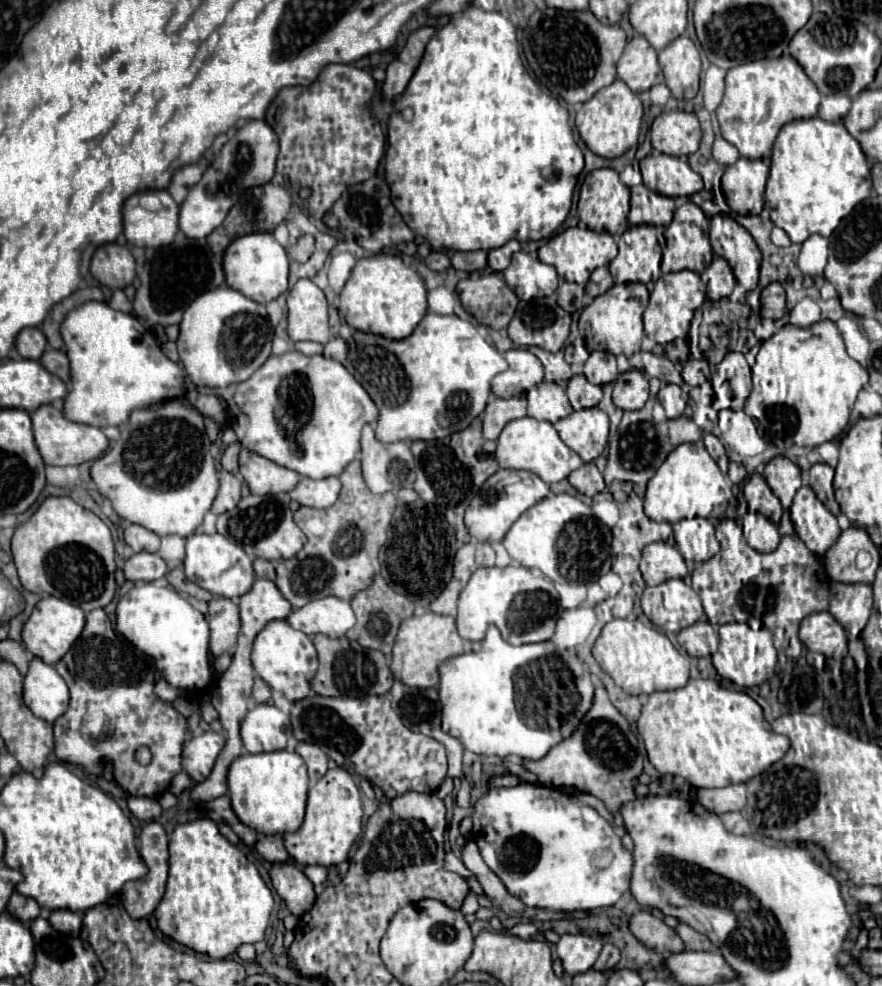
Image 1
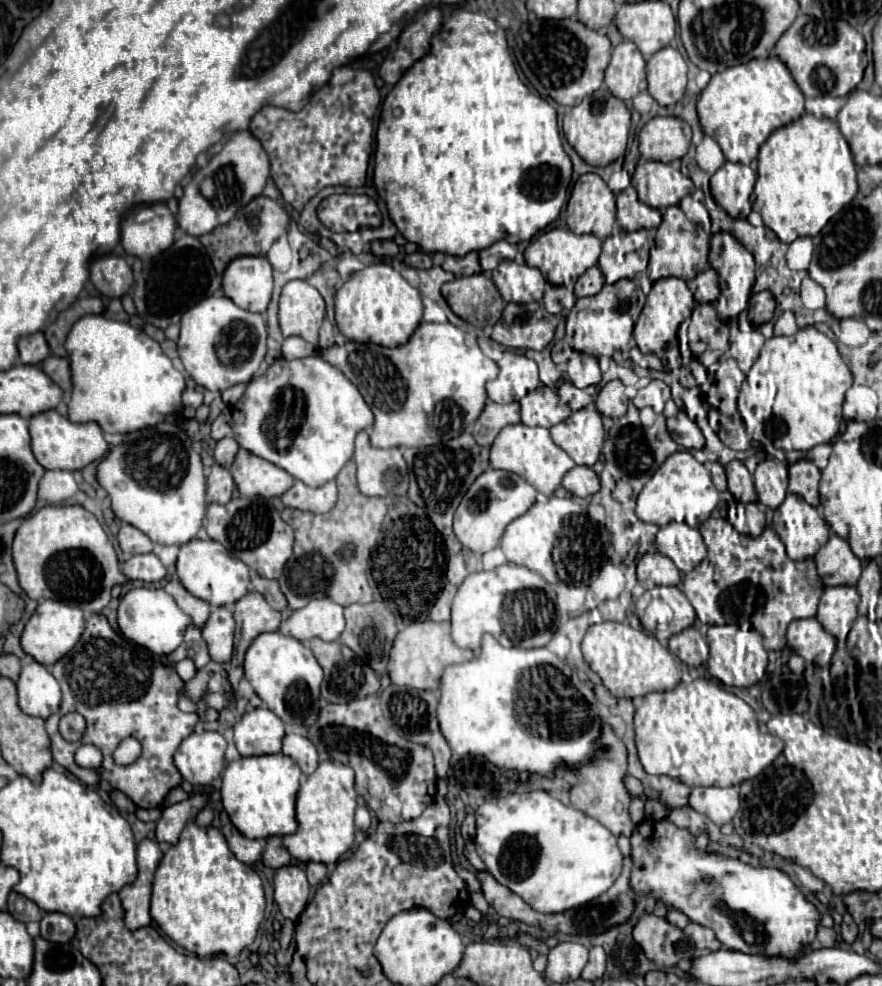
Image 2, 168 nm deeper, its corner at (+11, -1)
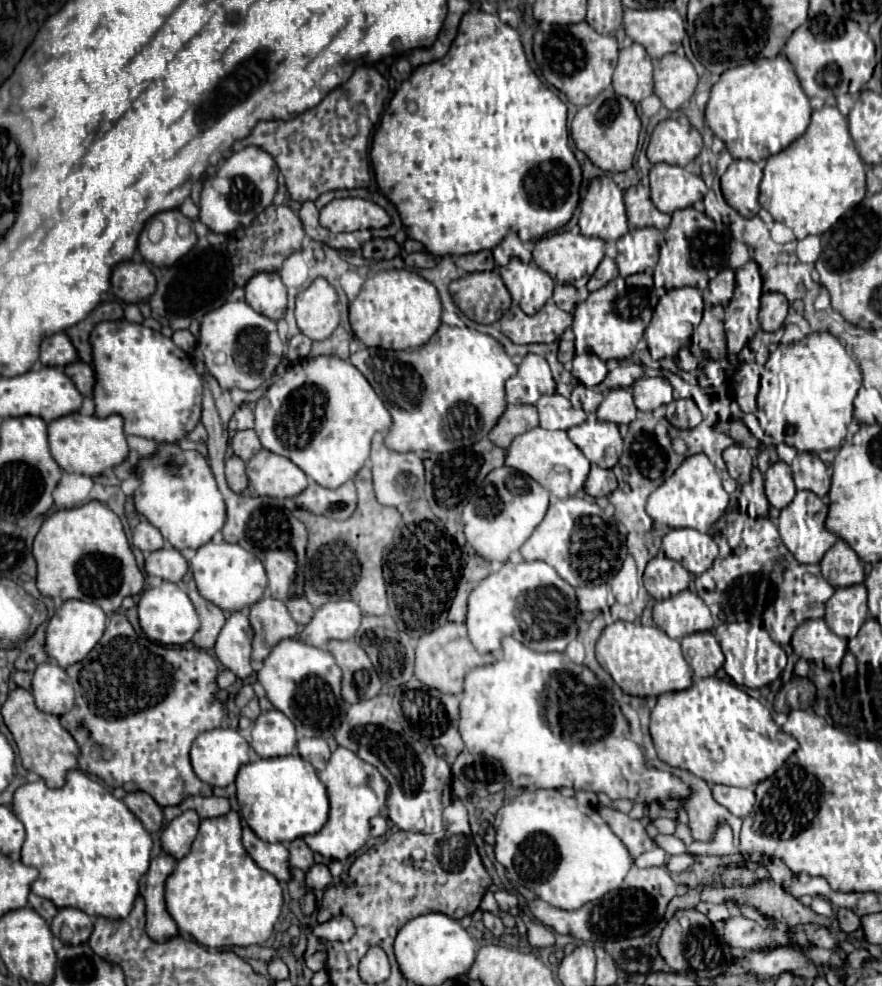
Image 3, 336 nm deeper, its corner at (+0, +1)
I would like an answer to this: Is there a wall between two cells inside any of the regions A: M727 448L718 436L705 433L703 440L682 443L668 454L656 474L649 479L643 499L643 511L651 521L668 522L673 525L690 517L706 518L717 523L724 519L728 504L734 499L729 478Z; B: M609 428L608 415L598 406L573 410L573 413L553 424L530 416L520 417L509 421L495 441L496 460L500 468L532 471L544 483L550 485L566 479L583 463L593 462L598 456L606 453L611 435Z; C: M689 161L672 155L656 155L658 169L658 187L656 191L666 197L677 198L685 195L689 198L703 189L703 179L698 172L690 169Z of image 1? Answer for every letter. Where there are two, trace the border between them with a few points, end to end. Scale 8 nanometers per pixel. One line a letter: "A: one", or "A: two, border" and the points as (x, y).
A: two, border (703, 440), (707, 453), (716, 463), (719, 470), (726, 476)
B: two, border (553, 424), (552, 426), (559, 438), (585, 461)
C: one

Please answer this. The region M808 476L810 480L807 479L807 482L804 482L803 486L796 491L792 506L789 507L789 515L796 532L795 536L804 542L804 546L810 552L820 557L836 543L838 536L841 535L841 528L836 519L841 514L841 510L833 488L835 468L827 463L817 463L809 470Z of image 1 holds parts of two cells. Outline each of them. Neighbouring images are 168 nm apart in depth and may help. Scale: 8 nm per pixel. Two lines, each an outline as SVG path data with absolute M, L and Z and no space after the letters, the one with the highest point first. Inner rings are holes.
M817 463L809 470L807 477L809 487L812 487L816 493L817 499L823 503L824 506L831 511L834 516L841 514L840 506L835 498L835 491L833 488L833 479L835 476L835 468L830 467L827 463Z
M804 482L796 491L789 512L795 536L804 542L810 552L819 557L825 554L841 535L837 516L817 499L808 482Z

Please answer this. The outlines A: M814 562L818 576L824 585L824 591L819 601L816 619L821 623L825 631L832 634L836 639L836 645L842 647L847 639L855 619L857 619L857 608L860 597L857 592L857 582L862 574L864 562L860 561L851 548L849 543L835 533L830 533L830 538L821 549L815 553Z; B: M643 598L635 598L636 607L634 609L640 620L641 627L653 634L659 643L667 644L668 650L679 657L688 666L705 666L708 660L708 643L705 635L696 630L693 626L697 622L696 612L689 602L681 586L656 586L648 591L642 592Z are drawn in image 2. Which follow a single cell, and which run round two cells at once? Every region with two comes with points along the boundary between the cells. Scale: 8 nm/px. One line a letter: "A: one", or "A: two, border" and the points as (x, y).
A: two, border (855, 586), (842, 584), (824, 587)
B: two, border (692, 627), (686, 627), (673, 634), (666, 641), (667, 643)

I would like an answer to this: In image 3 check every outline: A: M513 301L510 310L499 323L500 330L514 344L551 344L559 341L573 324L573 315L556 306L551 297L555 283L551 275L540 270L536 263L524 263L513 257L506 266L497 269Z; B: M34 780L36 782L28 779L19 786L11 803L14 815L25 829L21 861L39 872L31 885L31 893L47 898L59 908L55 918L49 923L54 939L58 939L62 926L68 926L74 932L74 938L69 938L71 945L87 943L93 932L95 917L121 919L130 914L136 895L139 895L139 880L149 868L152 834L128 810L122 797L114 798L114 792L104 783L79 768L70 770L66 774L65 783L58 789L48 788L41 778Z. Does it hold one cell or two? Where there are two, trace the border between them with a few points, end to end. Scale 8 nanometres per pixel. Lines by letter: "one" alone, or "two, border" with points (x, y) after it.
A: two, border (550, 299), (532, 314), (525, 313), (513, 303)
B: two, border (59, 909), (67, 906), (77, 907), (93, 918)

